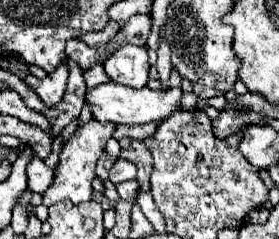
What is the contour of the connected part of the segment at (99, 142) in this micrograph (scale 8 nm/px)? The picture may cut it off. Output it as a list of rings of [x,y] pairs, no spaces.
[[[90,121],[84,127],[78,127],[78,131],[70,137],[70,141],[62,147],[60,161],[54,167],[54,183],[44,191],[42,205],[50,207],[50,205],[54,205],[58,201],[64,201],[64,199],[78,205],[82,201],[92,199],[92,193],[94,193],[92,181],[96,177],[96,173],[94,173],[96,161],[98,161],[98,157],[102,155],[104,147],[106,147],[106,141],[112,137],[112,131],[114,131],[114,125],[102,125],[98,121]]]

